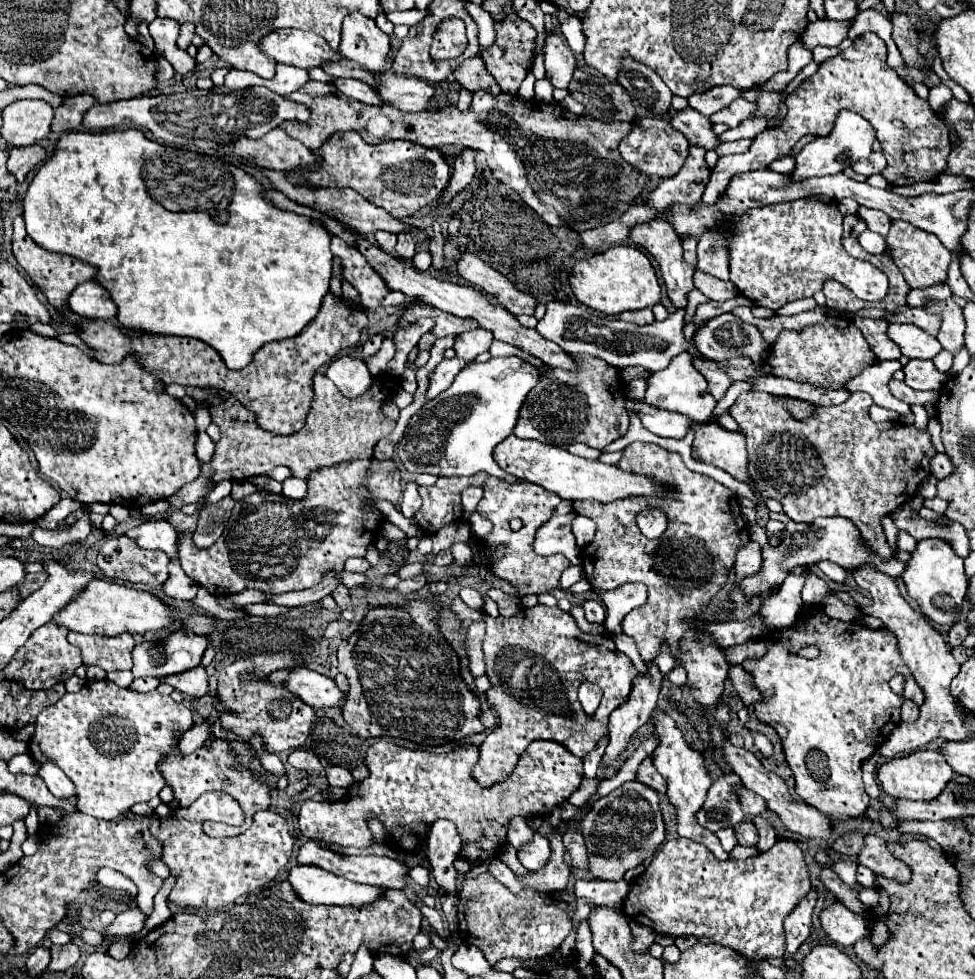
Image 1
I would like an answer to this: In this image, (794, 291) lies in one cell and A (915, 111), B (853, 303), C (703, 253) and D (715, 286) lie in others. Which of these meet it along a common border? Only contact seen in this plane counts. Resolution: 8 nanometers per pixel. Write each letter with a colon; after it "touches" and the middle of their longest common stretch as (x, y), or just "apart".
A: touches (708, 203)
B: touches (846, 287)
C: touches (727, 246)
D: touches (734, 285)

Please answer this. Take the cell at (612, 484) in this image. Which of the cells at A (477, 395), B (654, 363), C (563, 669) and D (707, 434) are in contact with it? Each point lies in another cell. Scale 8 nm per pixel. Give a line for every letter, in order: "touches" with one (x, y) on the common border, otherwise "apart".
A: touches (498, 463)
B: apart
C: apart
D: apart

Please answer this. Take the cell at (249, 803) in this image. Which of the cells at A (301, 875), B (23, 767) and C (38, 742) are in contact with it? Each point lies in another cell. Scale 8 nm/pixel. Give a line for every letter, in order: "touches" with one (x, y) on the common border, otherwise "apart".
A: apart
B: apart
C: touches (163, 763)

